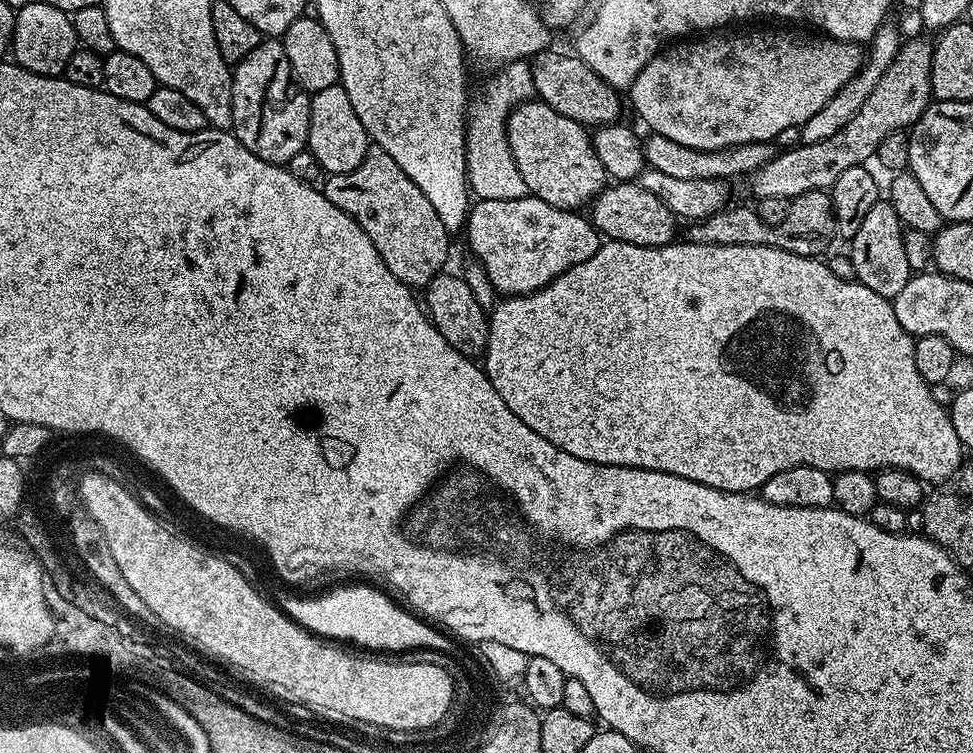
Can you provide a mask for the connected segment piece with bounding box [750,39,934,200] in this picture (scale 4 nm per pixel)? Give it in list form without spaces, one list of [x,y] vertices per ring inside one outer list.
[[[905,39],[900,45],[890,70],[886,70],[886,74],[882,74],[878,86],[874,86],[874,90],[870,90],[870,98],[866,98],[866,102],[862,102],[862,110],[858,110],[858,114],[854,114],[854,118],[850,118],[850,122],[846,122],[846,126],[842,126],[842,130],[838,130],[838,134],[832,135],[831,138],[826,138],[826,142],[799,143],[796,147],[777,151],[773,155],[772,160],[766,162],[766,166],[762,166],[757,172],[751,173],[750,181],[752,180],[753,197],[756,200],[761,200],[762,198],[793,200],[800,194],[806,194],[807,191],[831,189],[832,184],[838,182],[840,175],[844,171],[850,170],[850,166],[867,165],[875,157],[878,146],[882,142],[882,138],[886,138],[886,134],[911,129],[912,125],[918,122],[920,115],[928,109],[929,103],[933,99],[933,47],[934,44],[931,39],[929,41]]]

